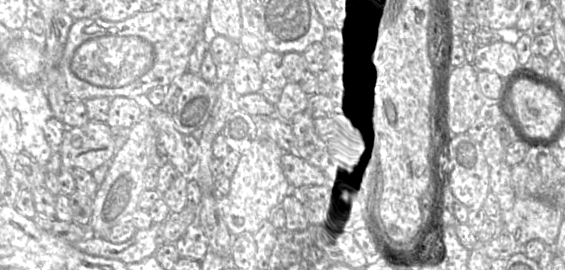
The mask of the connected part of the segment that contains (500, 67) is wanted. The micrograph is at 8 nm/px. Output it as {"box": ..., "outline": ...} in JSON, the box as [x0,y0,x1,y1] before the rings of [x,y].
{"box":[473,41,520,79],"outline":[[[497,41],[476,49],[473,66],[478,71],[494,72],[504,79],[520,65],[515,45]]]}

